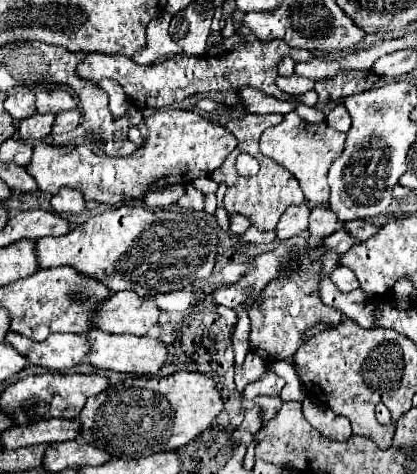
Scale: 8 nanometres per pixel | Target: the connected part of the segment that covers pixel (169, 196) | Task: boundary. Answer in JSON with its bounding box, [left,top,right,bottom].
[144,184,184,208]

